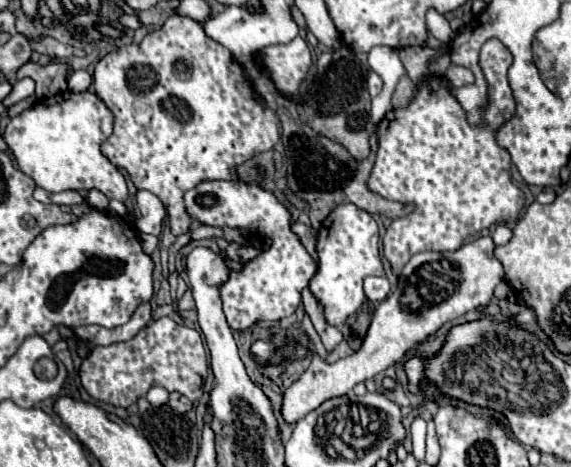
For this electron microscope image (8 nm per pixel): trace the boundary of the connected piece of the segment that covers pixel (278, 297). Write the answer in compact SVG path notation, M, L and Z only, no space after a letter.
M201 181L185 193L187 215L203 225L247 229L271 239L269 247L243 263L239 271L229 271L229 279L221 285L221 301L227 323L233 331L245 331L261 321L279 321L295 313L301 303L301 291L309 285L315 263L299 237L291 229L291 213L261 181Z

